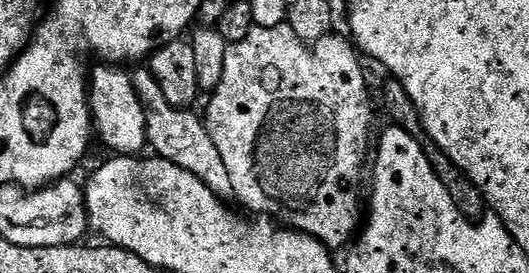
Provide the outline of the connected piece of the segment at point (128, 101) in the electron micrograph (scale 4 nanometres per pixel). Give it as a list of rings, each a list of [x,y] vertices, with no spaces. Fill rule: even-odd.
[[[101,62],[98,63],[98,68],[88,73],[87,76],[87,83],[89,86],[89,111],[93,114],[93,127],[95,129],[95,136],[96,139],[99,141],[102,140],[103,143],[106,144],[107,147],[110,148],[110,153],[119,155],[119,156],[137,156],[138,154],[144,153],[141,151],[146,151],[147,148],[147,114],[143,110],[143,102],[139,102],[139,94],[135,90],[135,86],[133,85],[133,77],[127,71],[122,70],[120,67],[117,66],[110,66],[108,63]]]

